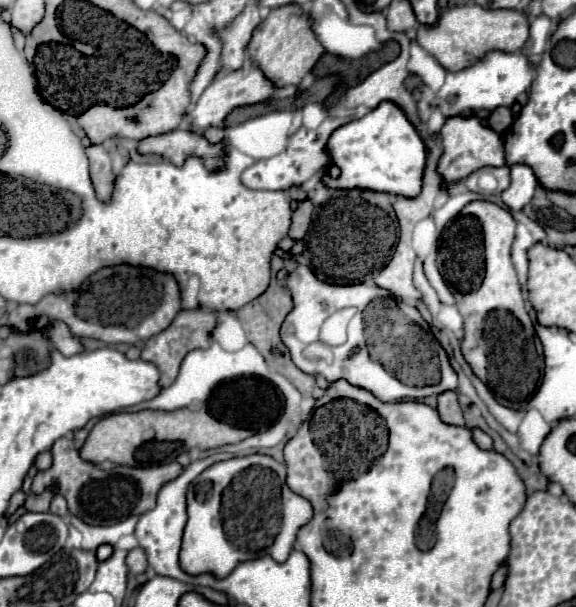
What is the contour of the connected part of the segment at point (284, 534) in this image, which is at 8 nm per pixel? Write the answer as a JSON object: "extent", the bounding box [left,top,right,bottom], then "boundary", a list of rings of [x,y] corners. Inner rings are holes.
{"extent":[180,454,312,578],"boundary":[[[252,454],[244,458],[230,458],[212,464],[204,470],[188,488],[188,526],[184,526],[184,538],[180,546],[180,568],[186,574],[200,576],[212,574],[214,578],[226,578],[240,562],[260,558],[268,554],[274,556],[276,562],[284,562],[294,548],[296,534],[304,524],[312,520],[312,504],[294,494],[286,486],[286,466],[276,462],[272,456]]]}

